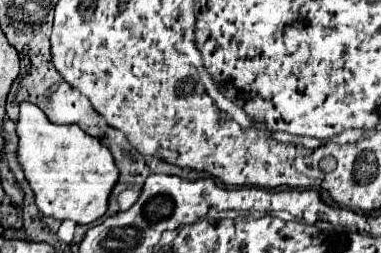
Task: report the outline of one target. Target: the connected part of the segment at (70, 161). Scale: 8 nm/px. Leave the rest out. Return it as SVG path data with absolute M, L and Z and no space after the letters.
M23 101L19 109L17 161L35 193L39 213L59 221L71 219L81 225L89 225L99 219L107 211L109 193L119 177L111 151L75 123L51 123L45 113L29 101Z

